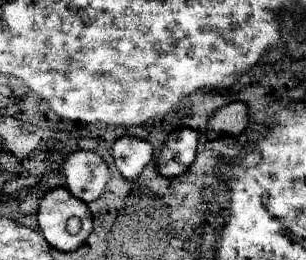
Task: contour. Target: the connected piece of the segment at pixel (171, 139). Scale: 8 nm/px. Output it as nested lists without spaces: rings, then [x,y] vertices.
[[[177,129],[167,137],[165,149],[157,161],[157,171],[163,177],[175,177],[189,169],[195,161],[199,133],[195,129]]]

